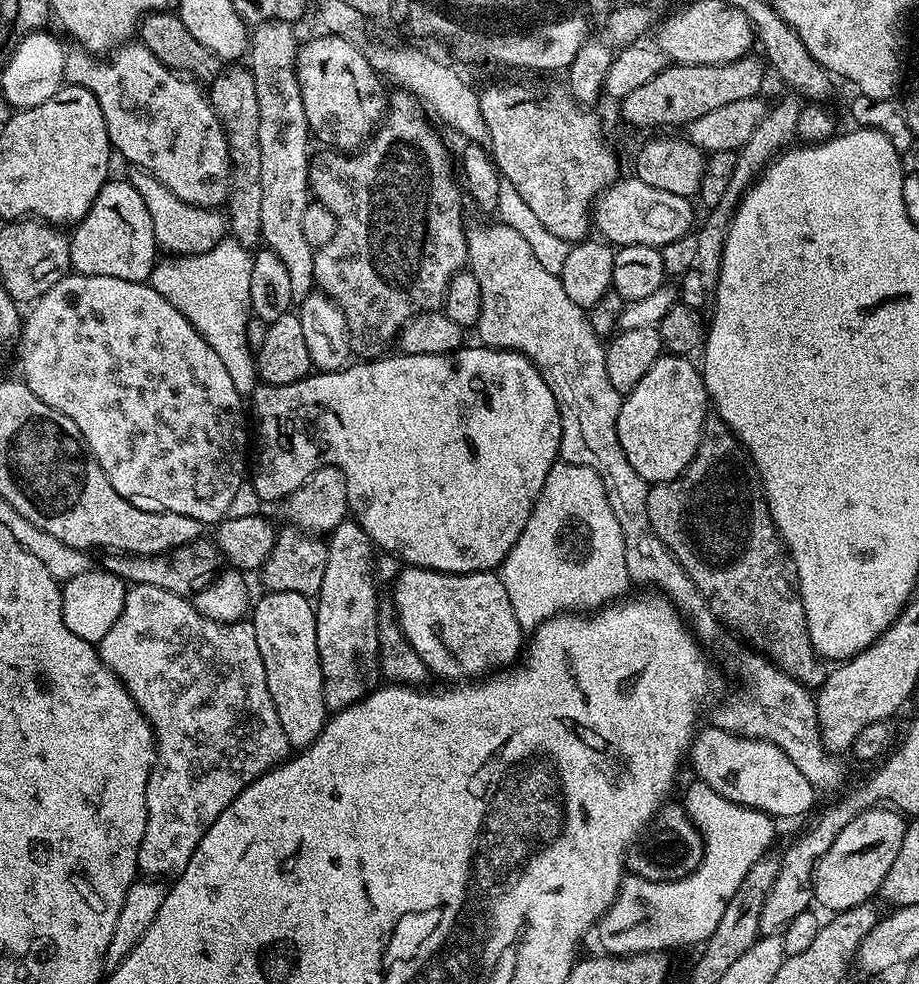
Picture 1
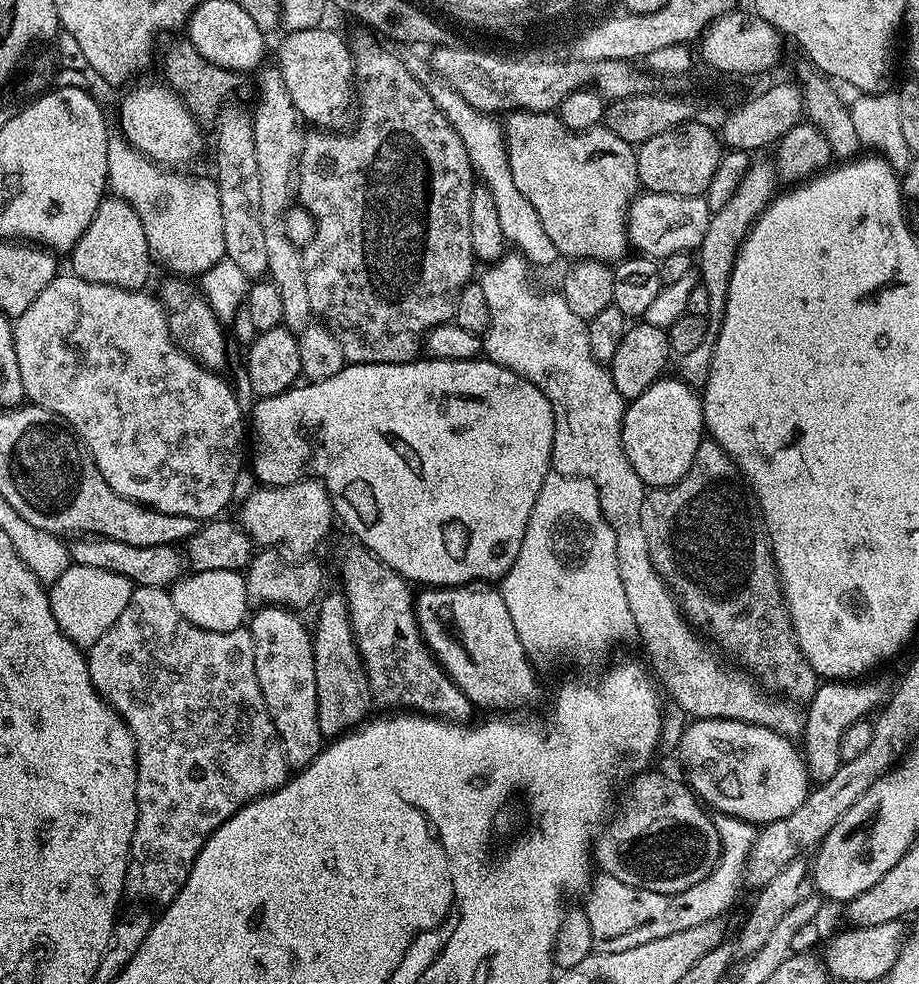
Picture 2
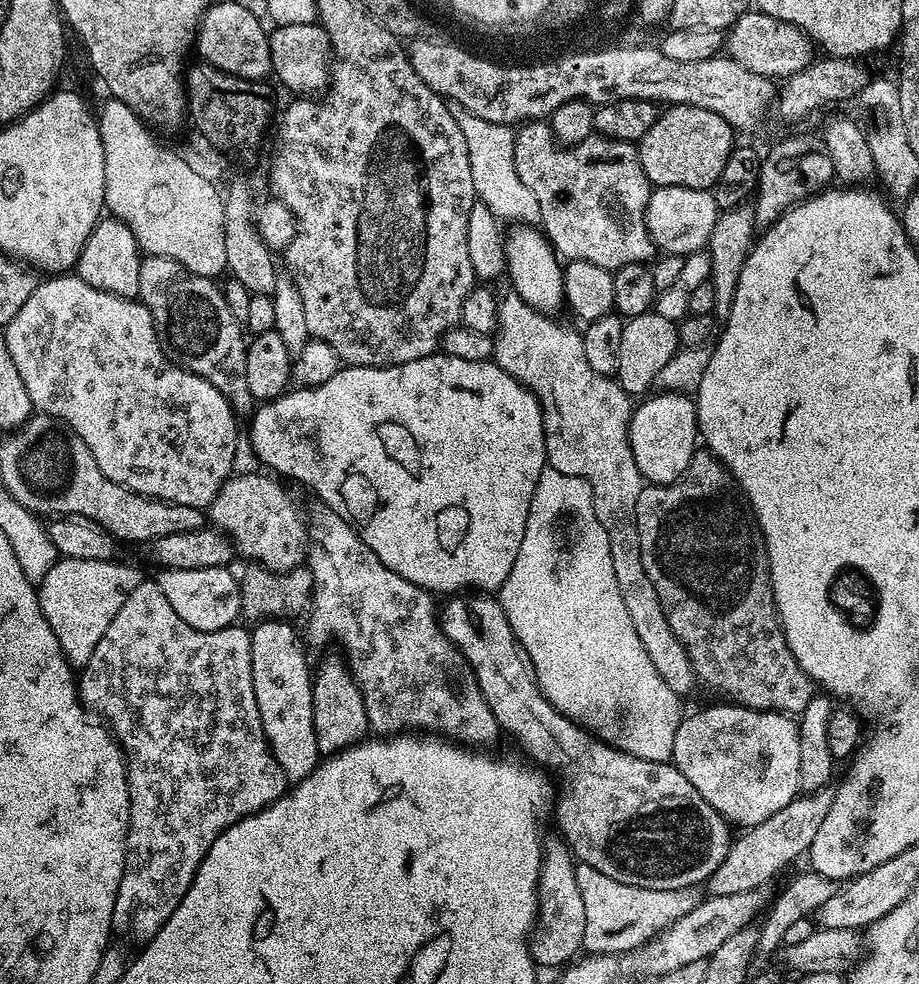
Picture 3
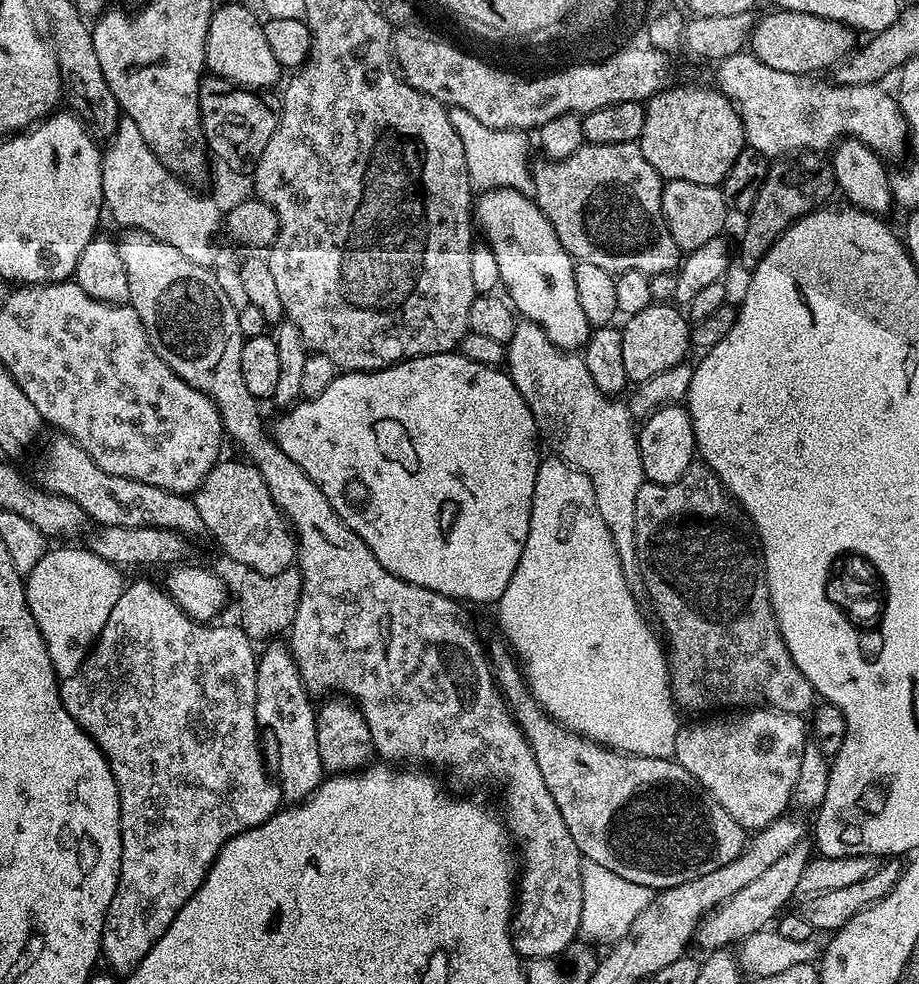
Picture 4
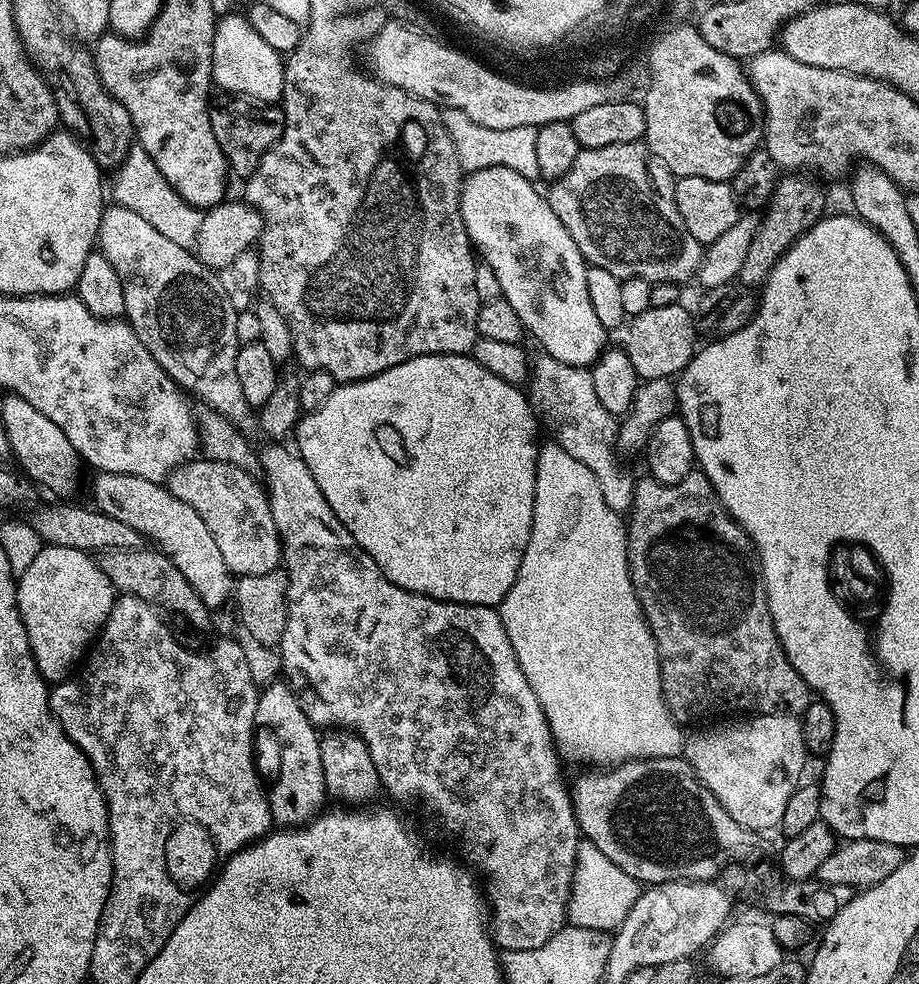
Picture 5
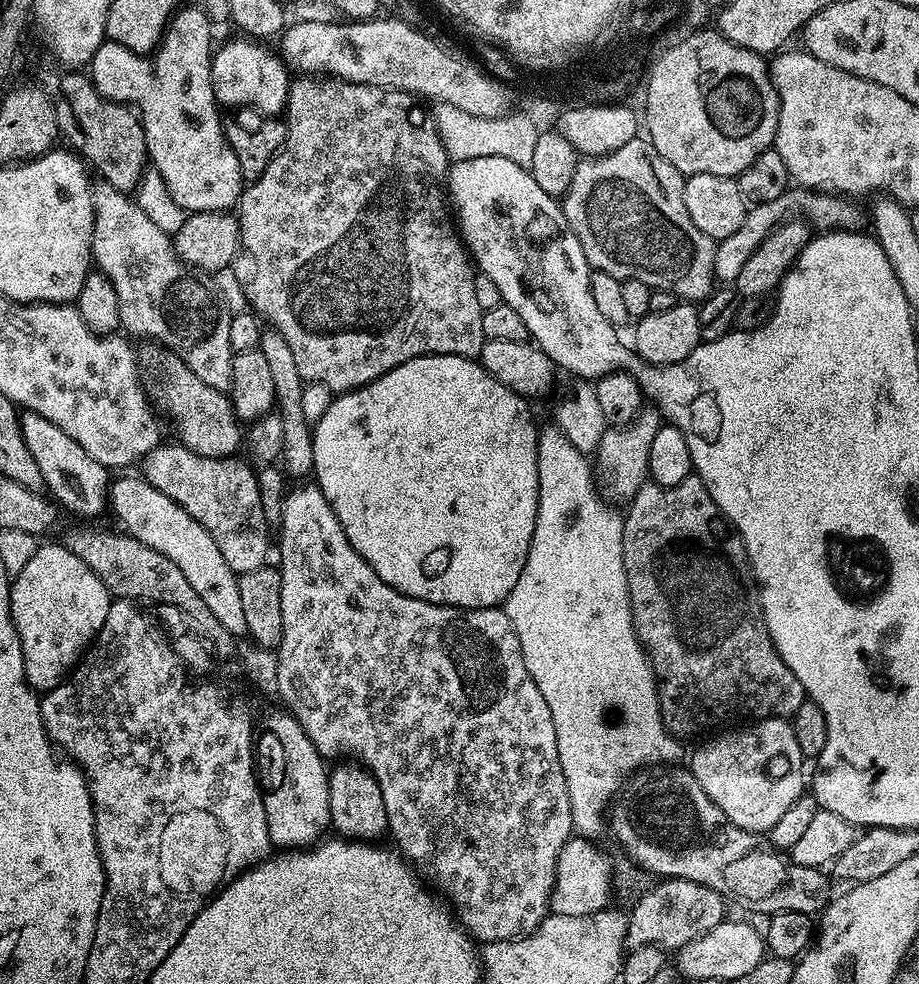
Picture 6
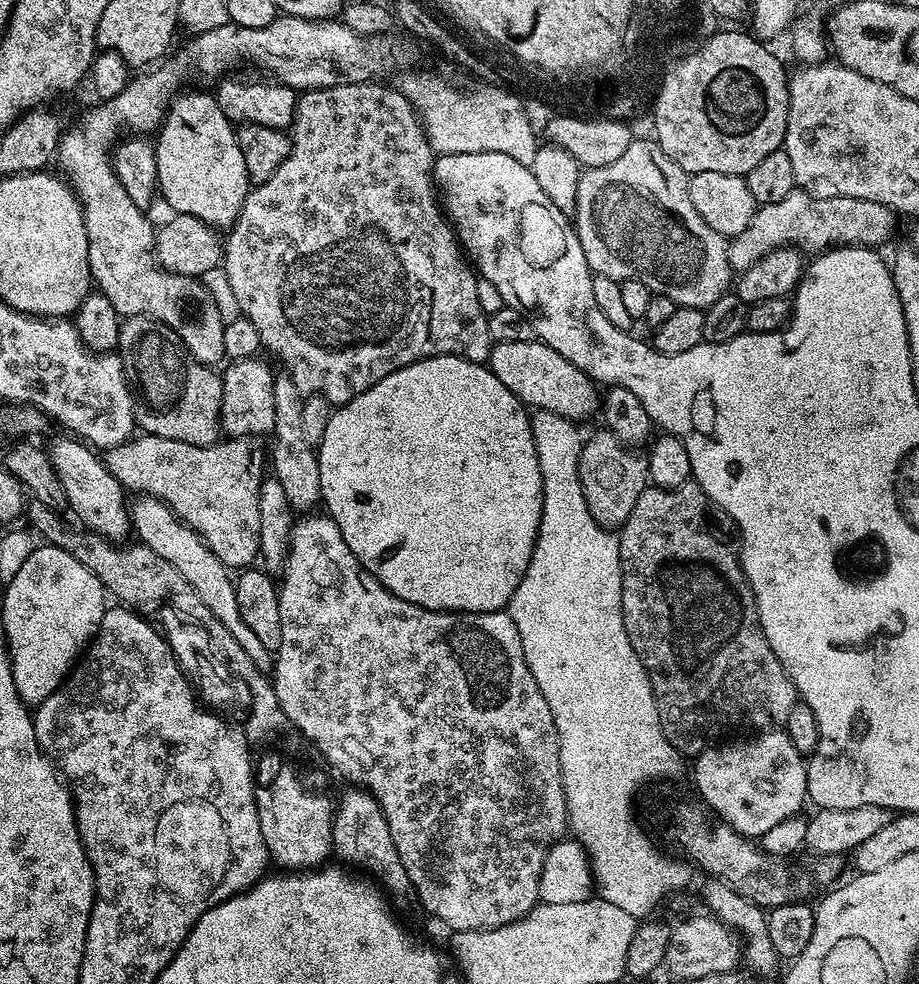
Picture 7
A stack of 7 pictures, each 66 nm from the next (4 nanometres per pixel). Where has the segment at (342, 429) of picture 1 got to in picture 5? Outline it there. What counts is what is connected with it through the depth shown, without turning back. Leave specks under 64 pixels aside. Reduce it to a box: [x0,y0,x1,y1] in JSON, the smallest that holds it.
[294,355,538,606]

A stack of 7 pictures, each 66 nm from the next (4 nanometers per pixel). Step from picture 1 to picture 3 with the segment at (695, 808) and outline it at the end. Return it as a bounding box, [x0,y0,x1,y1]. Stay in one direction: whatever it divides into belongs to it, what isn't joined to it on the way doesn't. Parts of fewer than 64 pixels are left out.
[576,864,702,954]

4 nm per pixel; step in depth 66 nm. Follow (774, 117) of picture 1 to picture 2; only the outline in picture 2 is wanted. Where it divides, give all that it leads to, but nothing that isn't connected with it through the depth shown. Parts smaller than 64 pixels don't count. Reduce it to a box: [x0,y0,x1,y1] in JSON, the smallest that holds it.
[679,159,777,389]

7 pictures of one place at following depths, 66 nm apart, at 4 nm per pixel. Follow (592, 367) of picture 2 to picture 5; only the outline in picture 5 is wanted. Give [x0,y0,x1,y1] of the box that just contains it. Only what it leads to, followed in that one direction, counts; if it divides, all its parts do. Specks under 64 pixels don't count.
[526,354,636,514]

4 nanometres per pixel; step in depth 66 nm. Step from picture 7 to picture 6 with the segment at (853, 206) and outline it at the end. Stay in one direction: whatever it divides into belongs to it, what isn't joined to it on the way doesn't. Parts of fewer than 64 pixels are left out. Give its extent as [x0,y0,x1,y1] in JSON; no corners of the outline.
[714,186,866,282]

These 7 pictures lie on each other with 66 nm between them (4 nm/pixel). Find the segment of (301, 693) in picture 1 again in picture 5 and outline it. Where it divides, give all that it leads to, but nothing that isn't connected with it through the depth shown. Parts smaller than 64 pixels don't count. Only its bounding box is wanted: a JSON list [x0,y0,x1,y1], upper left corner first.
[256,679,326,828]

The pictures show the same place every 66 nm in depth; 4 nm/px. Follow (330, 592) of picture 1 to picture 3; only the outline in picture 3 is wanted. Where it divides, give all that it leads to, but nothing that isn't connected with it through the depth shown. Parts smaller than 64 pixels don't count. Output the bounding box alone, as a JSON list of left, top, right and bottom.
[312,655,370,757]

